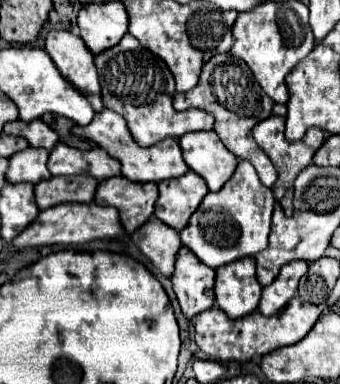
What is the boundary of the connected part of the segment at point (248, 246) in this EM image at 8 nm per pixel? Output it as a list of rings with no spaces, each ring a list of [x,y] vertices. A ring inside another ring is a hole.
[[[241,160],[229,182],[217,190],[209,192],[199,210],[191,216],[187,230],[181,230],[181,242],[209,268],[219,268],[245,256],[255,256],[267,248],[267,236],[271,228],[275,198],[271,188],[265,188],[255,174],[251,162]]]

